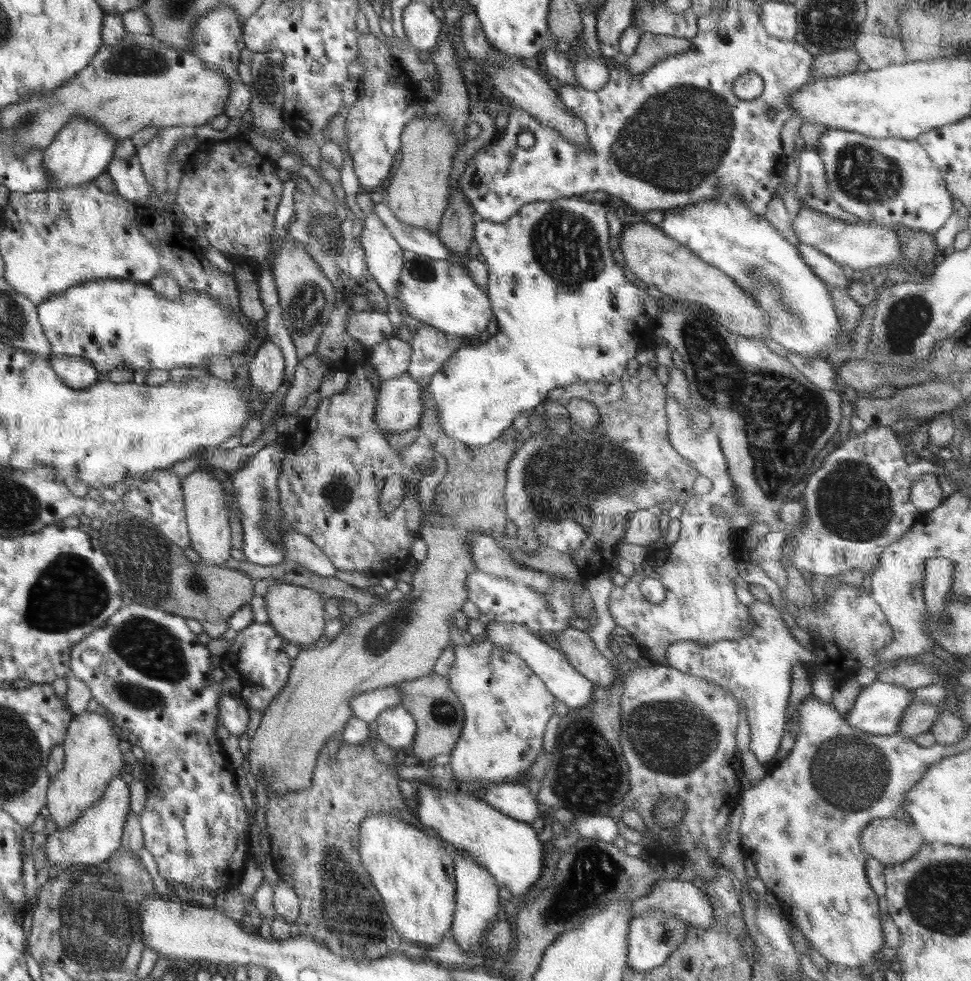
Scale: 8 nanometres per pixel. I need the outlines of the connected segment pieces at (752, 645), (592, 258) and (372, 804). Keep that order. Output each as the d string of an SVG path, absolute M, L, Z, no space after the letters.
M771 597L766 602L755 600L747 607L755 625L743 637L709 645L696 641L674 643L667 650L666 664L728 691L740 702L750 727L750 751L763 765L775 758L783 740L792 668L800 661L815 660L816 653L794 638Z
M567 197L552 201L532 202L520 208L516 215L504 220L504 222L492 223L492 220L481 219L474 226L474 240L478 244L484 260L486 260L485 267L488 272L486 291L499 330L491 336L486 344L480 344L479 348L459 346L429 382L429 392L432 393L432 400L437 406L437 412L439 412L440 426L448 438L467 446L486 446L502 435L512 425L514 418L517 416L531 417L533 409L547 398L551 389L570 386L580 381L614 382L622 379L626 375L628 360L634 358L640 348L646 346L646 348L654 349L657 346L654 330L656 330L660 315L666 311L664 310L664 302L666 304L670 304L670 302L666 298L656 301L646 293L643 285L637 282L629 282L626 279L625 268L622 268L612 256L606 213L605 206L602 203L592 204L592 202L586 202L580 197Z
M370 734L366 741L359 744L345 744L342 743L340 749L336 756L329 755L327 752L322 751L319 755L320 764L316 763L315 770L312 775L311 786L307 790L301 791L286 791L283 795L277 795L272 789L267 790L268 802L265 806L266 811L266 823L267 823L267 835L269 836L271 847L268 854L272 858L272 864L278 873L278 876L282 882L285 882L294 892L297 894L299 900L299 917L297 918L295 924L300 928L302 935L311 936L314 940L319 943L324 943L326 947L329 948L330 952L333 952L336 956L344 958L344 960L352 960L352 958L384 958L388 954L404 954L408 958L420 958L420 956L426 955L426 950L430 949L430 946L426 945L416 945L410 942L408 939L402 938L393 927L392 921L387 915L387 910L385 909L385 904L383 903L382 897L379 892L374 888L371 881L371 876L368 871L363 867L360 855L359 855L359 830L360 824L368 818L368 816L374 816L376 814L385 814L388 816L394 816L394 818L400 818L404 820L404 823L414 826L416 829L422 829L422 823L418 819L418 814L413 814L411 809L406 807L404 796L400 793L398 789L398 781L402 780L398 771L388 767L384 763L381 763L375 756L374 747L381 744L379 737Z

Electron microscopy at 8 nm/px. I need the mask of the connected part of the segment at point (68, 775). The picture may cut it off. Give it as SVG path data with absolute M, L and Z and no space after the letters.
M85 711L76 715L67 728L67 738L62 749L66 750L63 770L53 778L48 791L48 810L57 826L56 830L70 828L106 794L107 784L122 770L122 752L118 750L118 736L112 721L105 715Z

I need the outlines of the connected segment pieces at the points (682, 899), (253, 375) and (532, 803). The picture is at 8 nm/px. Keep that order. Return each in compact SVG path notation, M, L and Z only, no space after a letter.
M659 880L647 895L633 900L631 916L638 918L649 908L659 908L688 925L702 928L713 925L711 902L698 881Z
M266 341L250 359L250 383L257 388L257 395L262 400L272 398L284 383L284 357L281 349L271 341Z
M500 782L486 786L481 800L491 804L497 811L512 819L534 825L538 816L538 801L528 787L520 782Z

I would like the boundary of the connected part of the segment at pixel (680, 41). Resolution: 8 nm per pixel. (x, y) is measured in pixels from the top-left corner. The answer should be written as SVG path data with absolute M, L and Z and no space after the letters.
M642 32L638 46L623 65L633 75L645 73L653 64L691 48L688 39Z

